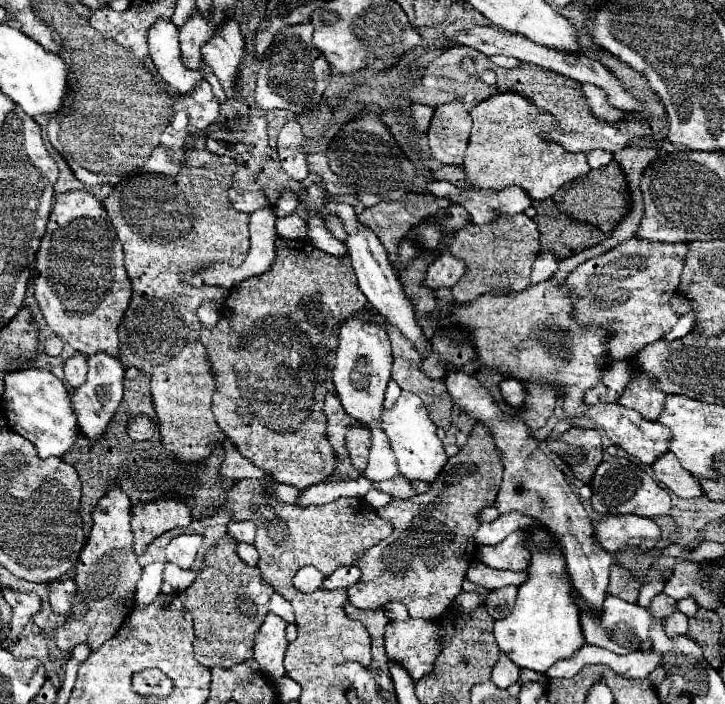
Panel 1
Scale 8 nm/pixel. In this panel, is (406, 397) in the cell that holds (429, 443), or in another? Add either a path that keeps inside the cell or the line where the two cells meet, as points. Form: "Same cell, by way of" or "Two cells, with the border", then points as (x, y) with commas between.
Same cell, by way of (410, 421)

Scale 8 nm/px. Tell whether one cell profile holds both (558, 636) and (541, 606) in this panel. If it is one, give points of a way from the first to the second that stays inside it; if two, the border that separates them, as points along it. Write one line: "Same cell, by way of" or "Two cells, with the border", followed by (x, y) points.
Same cell, by way of (547, 622)

